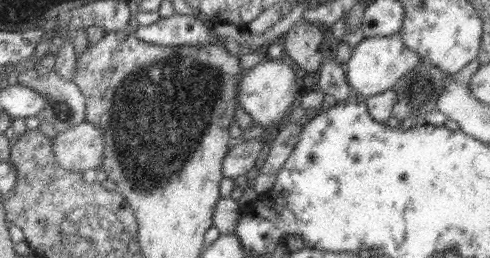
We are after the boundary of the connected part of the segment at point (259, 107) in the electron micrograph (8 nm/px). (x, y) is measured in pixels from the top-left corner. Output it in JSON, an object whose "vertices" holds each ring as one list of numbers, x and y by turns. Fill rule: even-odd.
{"vertices":[[263,61,259,62,254,68,243,70,241,73,237,89,238,106,244,108,244,111,250,115,252,120,266,130,278,128,289,113,293,110,295,104,300,100,301,93,298,93,296,87,296,77,294,69,290,69,282,61]]}

